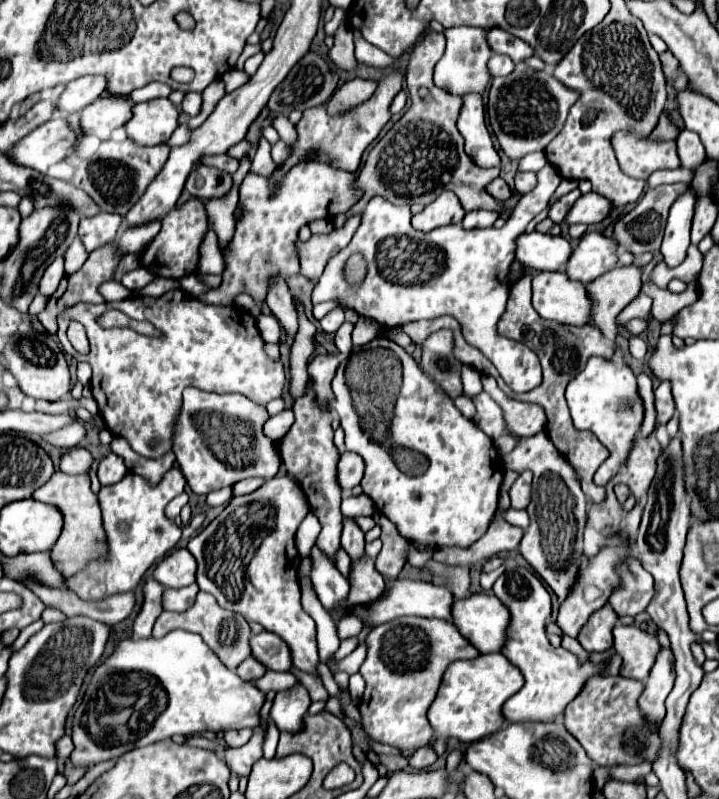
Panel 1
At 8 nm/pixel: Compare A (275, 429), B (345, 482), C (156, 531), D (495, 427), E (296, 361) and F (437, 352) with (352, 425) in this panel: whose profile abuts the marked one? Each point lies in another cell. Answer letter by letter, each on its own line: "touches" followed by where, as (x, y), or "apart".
A: apart
B: touches (362, 458)
C: apart
D: touches (483, 430)
E: apart
F: touches (436, 382)

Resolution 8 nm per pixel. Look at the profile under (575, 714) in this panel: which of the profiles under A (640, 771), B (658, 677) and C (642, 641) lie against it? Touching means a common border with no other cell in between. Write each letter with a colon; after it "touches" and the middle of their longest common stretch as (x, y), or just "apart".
A: touches (633, 764)
B: touches (642, 709)
C: touches (632, 678)

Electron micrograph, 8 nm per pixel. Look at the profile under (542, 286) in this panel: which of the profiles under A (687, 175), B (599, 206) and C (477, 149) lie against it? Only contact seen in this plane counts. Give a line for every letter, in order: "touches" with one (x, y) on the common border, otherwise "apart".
A: apart
B: apart
C: apart

